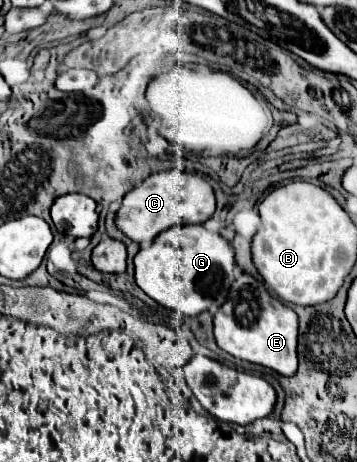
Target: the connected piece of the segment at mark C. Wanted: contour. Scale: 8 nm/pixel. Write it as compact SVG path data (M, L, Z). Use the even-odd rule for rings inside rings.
M179 168L165 170L145 178L139 186L129 190L115 214L117 228L137 244L151 244L169 226L203 224L215 212L213 188L197 174L185 174Z

